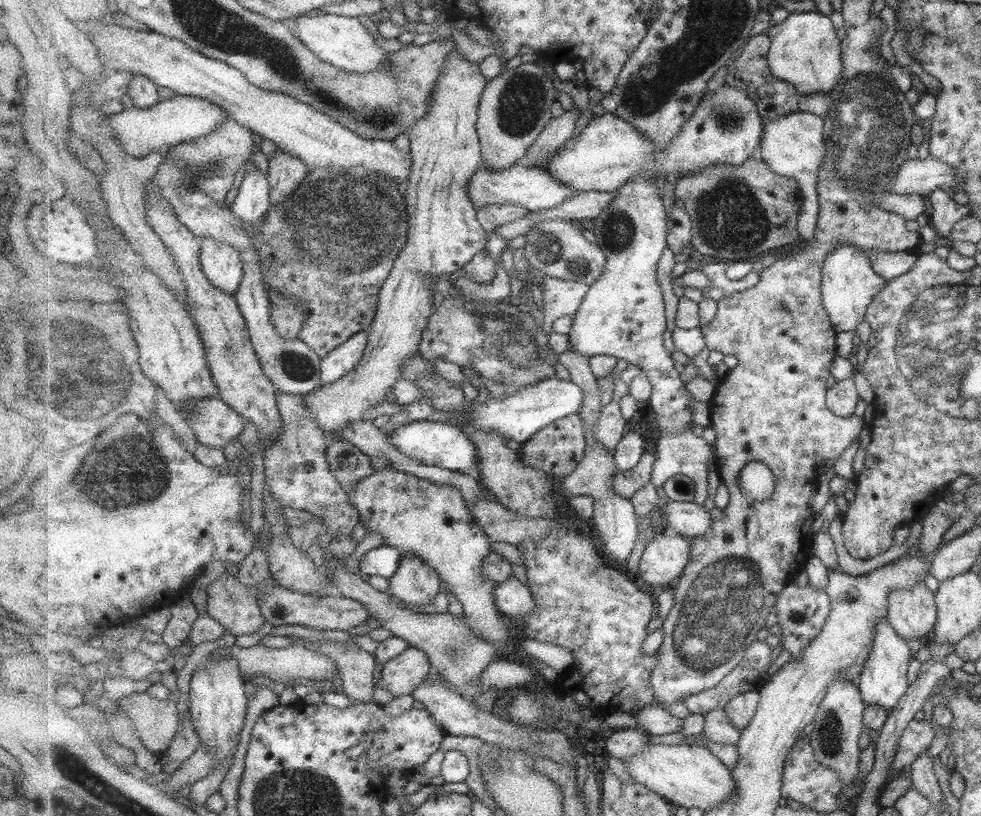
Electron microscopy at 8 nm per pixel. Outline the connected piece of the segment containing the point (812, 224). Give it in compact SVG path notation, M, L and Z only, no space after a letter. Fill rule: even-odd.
M797 112L787 117L765 120L765 124L766 133L763 134L763 144L757 156L777 174L798 180L805 196L799 212L798 232L809 243L815 238L820 218L818 174L827 152L826 119L807 112Z

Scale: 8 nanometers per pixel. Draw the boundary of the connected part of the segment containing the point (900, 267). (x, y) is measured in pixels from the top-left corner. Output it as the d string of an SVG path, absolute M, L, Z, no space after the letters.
M875 249L869 256L870 266L875 274L885 280L905 274L915 264L916 253L883 252Z

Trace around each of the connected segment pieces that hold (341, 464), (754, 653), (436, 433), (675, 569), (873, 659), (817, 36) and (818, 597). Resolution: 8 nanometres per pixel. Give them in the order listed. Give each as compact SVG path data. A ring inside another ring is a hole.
M335 438L328 446L327 454L330 469L348 494L356 489L361 480L376 473L369 455L352 446L348 440Z
M755 641L743 660L715 689L687 697L683 704L693 714L709 714L718 708L725 709L730 700L741 694L760 691L767 682L773 649L765 641Z
M415 421L387 433L390 433L390 440L398 450L429 467L439 466L455 471L461 468L478 468L478 450L474 442L466 431L461 430L453 422Z
M671 533L659 535L653 542L647 544L640 558L640 582L649 583L652 587L671 587L676 584L691 562L692 539L681 534Z
M881 618L875 624L873 645L870 646L869 656L862 662L862 674L858 677L855 685L862 692L863 702L868 705L877 705L887 712L894 708L899 697L909 689L909 679L906 670L908 669L911 655L905 643L886 618Z
M802 11L788 15L788 17L780 23L774 24L769 28L768 34L771 37L772 45L768 60L776 78L783 81L791 82L801 96L811 96L811 94L825 94L830 96L843 78L843 63L842 56L842 40L837 38L837 30L829 18L829 14L821 14L819 11Z
M791 582L783 588L778 600L774 613L782 633L782 646L790 652L791 659L800 658L826 626L831 615L831 597L826 590L815 590L813 586L801 587Z

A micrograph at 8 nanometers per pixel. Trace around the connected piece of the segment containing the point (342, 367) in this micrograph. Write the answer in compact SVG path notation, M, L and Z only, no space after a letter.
M365 331L354 334L345 344L322 359L322 386L341 380L359 366L367 351L369 335Z

